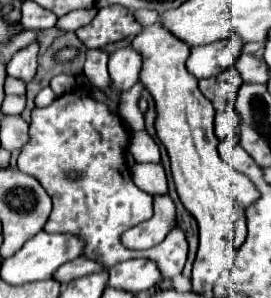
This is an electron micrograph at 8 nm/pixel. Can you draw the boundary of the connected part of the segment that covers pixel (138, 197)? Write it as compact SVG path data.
M76 84L68 94L62 94L46 108L34 108L32 110L32 122L30 122L30 142L22 148L18 156L18 170L34 176L44 190L52 198L52 212L44 226L46 232L70 232L80 234L86 242L86 254L88 258L96 258L96 262L104 264L106 268L112 268L116 262L130 260L130 258L152 258L158 262L164 278L174 278L182 272L188 244L184 232L174 226L168 236L150 250L128 250L122 246L120 236L124 230L150 220L152 218L152 196L144 194L130 176L130 166L126 164L126 150L128 150L130 130L124 126L122 118L112 114L106 104L94 100L92 92L86 86Z

